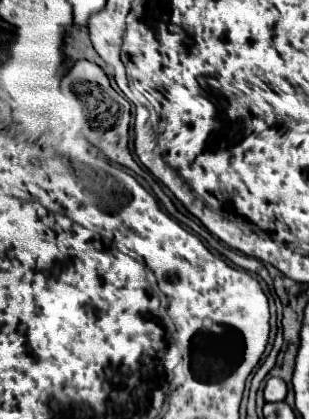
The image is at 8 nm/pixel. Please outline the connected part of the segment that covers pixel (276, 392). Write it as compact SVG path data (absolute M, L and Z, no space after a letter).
M269 378L267 386L265 386L265 402L281 402L287 394L287 384L281 378Z

